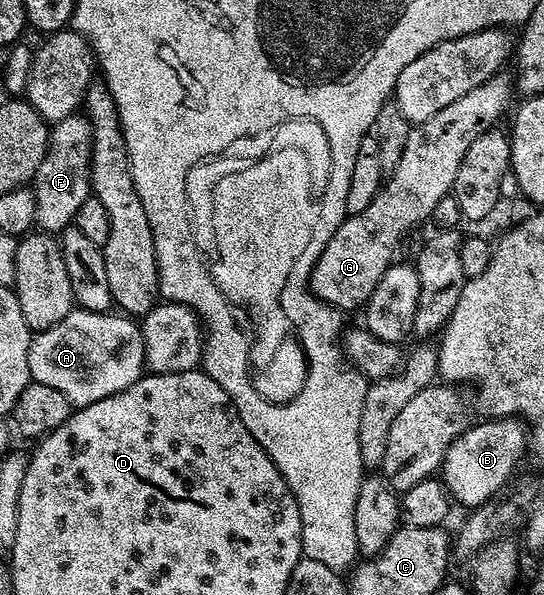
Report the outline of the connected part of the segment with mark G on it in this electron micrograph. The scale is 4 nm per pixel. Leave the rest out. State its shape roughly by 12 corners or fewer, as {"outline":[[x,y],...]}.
{"outline":[[500,70],[412,127],[401,162],[344,218],[311,292],[362,309],[403,232],[452,195],[465,150],[517,85]]}

